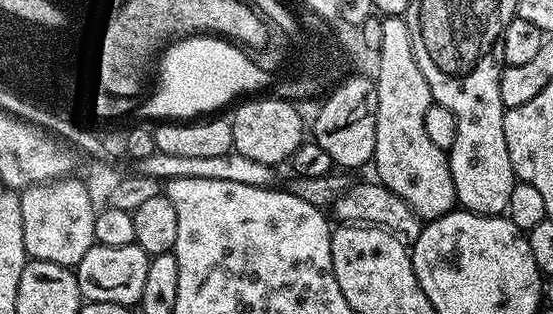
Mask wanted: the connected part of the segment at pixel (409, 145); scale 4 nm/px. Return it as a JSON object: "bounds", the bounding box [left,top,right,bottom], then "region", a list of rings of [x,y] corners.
{"bounds":[371,42,459,220],"region":[[[407,42],[382,43],[375,68],[377,124],[371,163],[377,166],[376,178],[409,204],[422,220],[440,219],[454,210],[459,202],[446,148],[441,148],[432,139],[434,136],[425,124],[430,108],[434,106],[429,82],[415,61],[413,47],[407,47]]]}

